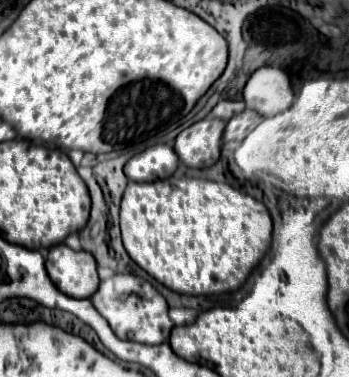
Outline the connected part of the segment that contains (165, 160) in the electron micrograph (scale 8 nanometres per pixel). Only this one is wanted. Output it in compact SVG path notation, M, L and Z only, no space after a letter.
M154 145L144 149L142 153L134 155L124 173L132 181L160 181L168 179L178 167L178 157L172 147L168 145Z

